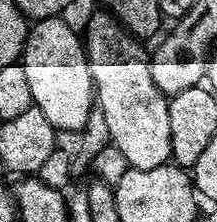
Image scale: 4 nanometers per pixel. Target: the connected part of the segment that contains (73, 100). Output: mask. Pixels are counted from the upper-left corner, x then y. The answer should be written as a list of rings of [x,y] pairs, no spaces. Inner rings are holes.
[[[59,16],[34,21],[23,44],[21,62],[25,66],[29,91],[33,93],[34,107],[39,108],[60,133],[81,133],[87,127],[96,99],[87,50],[80,33],[78,36]]]

